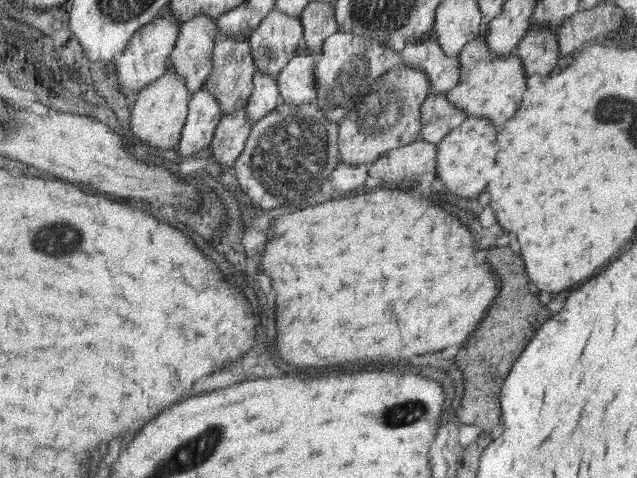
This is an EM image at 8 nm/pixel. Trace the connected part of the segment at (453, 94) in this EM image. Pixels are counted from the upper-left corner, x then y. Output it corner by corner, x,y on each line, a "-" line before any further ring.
482,33
476,40
470,41
464,50
459,55
462,64
460,82
448,91
448,100
450,104
458,106
460,110
468,112
469,116
478,116
479,118
490,118
496,127
500,128
505,125
510,119
516,115
516,110
520,108
520,96
524,92
524,68
520,62
520,56
515,52
508,56
498,56
490,50
488,42
486,42
486,35

